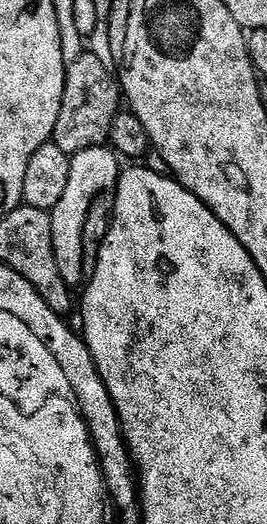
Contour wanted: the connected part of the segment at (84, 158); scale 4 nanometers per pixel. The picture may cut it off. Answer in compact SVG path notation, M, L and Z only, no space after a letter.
M108 145L87 148L72 155L69 160L71 176L67 176L67 189L59 204L51 211L51 240L55 244L55 264L59 264L59 276L70 288L77 288L85 282L83 276L83 226L91 202L105 191L112 191L123 169L118 155Z

